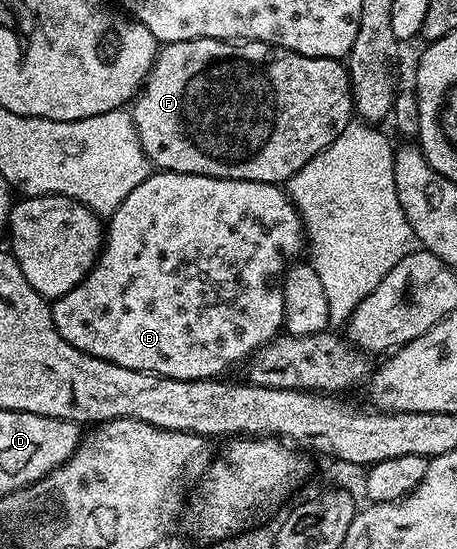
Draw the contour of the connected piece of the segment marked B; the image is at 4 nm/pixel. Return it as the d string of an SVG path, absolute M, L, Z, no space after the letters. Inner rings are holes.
M156 170L147 176L105 223L105 242L99 258L90 273L69 293L51 303L51 316L57 333L78 351L89 353L95 359L104 359L113 365L150 375L164 375L170 379L214 379L223 377L234 363L250 360L260 348L280 334L283 327L283 288L280 283L285 264L302 256L305 251L305 232L299 220L299 211L282 186L240 179L218 179L193 173L173 173Z

